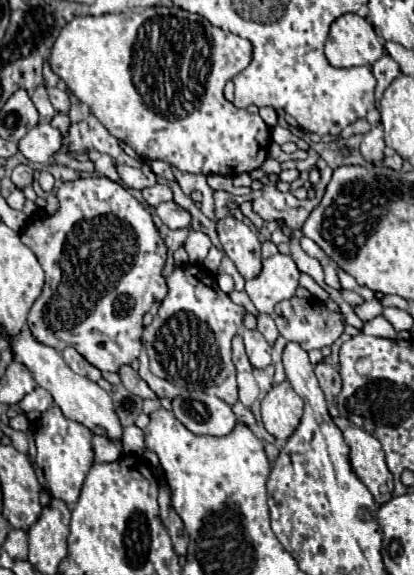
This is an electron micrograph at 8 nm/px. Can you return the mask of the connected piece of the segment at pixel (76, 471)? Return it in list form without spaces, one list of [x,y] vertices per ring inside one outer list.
[[[54,405],[46,413],[42,413],[42,419],[40,419],[38,429],[36,429],[36,447],[38,447],[36,463],[44,471],[46,485],[50,489],[50,493],[56,499],[62,499],[64,503],[74,505],[78,501],[84,477],[94,463],[90,429],[86,429],[84,425],[80,425],[72,419],[66,419],[62,415],[62,411]]]

